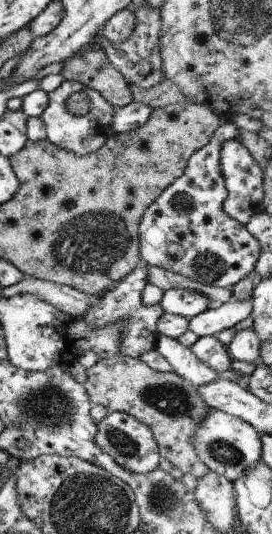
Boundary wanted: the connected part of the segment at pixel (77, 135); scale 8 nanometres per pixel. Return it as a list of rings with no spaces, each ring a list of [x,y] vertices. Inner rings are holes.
[[[64,80],[58,89],[54,89],[50,93],[47,93],[47,104],[40,114],[40,119],[44,123],[44,129],[46,129],[46,139],[50,143],[54,143],[56,147],[60,149],[66,149],[66,151],[72,151],[76,155],[84,155],[96,151],[98,147],[105,141],[104,129],[111,123],[113,108],[108,101],[104,101],[104,97],[94,91],[94,89],[87,89],[74,81]],[[75,91],[82,91],[86,93],[89,99],[88,112],[84,115],[72,115],[66,111],[66,105],[64,101],[66,98]]]

